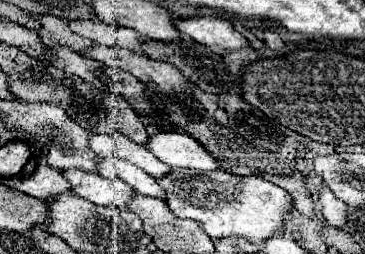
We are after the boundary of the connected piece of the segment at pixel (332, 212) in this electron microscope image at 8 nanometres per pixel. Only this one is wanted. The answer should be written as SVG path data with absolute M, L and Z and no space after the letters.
M327 186L319 190L319 202L323 204L323 214L329 226L335 228L347 226L347 206L339 198L335 198L335 194Z

